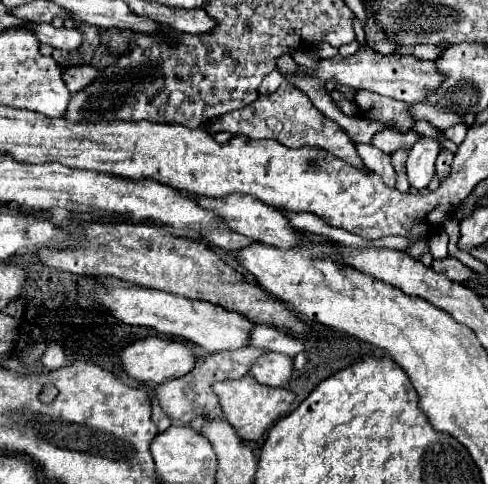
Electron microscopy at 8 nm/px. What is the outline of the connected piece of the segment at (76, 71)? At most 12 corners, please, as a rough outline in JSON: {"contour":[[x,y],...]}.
{"contour":[[89,64],[63,72],[69,92],[81,90],[97,76]]}

